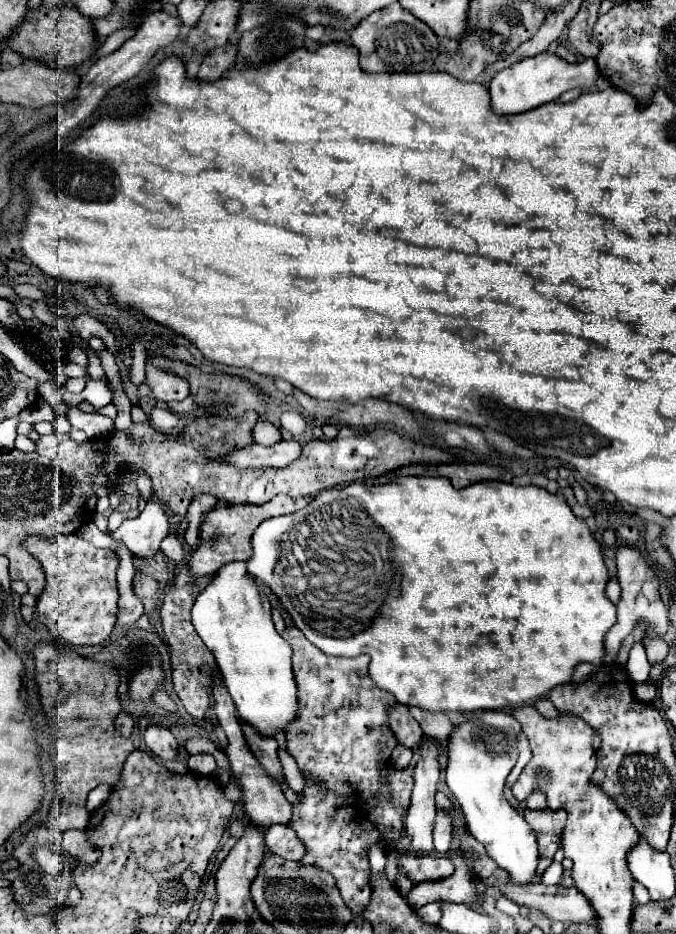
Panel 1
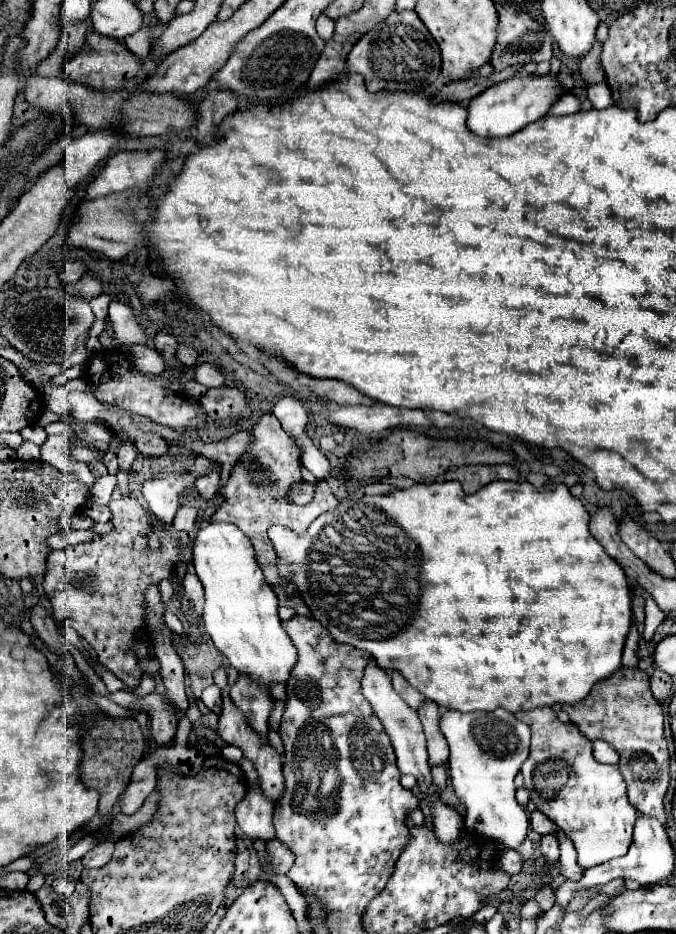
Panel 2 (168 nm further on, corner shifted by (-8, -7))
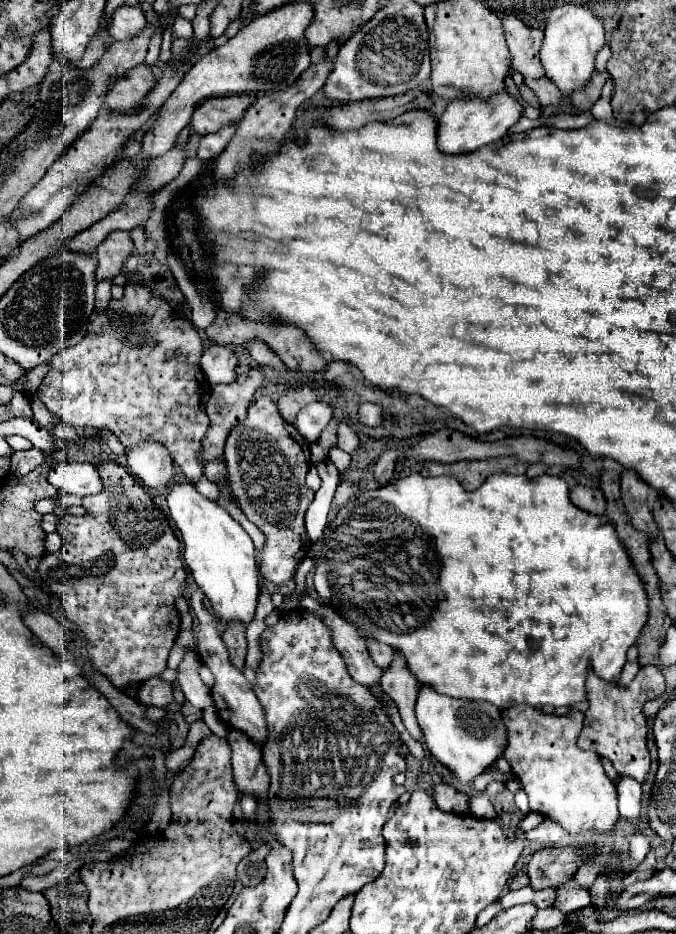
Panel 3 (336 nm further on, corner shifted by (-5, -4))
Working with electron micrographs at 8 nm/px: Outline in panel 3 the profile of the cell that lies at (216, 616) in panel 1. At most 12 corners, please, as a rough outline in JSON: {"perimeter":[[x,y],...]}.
{"perimeter":[[192,483],[166,501],[186,565],[224,623],[258,603],[254,543]]}

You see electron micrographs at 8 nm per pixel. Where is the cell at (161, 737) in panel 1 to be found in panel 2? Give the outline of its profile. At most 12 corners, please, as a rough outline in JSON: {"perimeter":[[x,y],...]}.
{"perimeter":[[161,696],[139,702],[151,716],[151,734],[159,746],[175,740],[177,718]]}

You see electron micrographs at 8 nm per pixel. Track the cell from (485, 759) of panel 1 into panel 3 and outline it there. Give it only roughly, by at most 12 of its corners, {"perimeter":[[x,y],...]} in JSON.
{"perimeter":[[422,685],[416,719],[430,753],[468,785],[504,753],[488,701]]}

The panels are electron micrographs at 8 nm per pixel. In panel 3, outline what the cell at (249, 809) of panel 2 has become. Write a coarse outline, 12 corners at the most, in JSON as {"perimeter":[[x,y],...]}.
{"perimeter":[[228,729],[234,781],[258,803],[268,797],[262,749]]}

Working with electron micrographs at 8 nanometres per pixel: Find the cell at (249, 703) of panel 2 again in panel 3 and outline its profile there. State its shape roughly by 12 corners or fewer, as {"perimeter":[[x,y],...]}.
{"perimeter":[[228,625],[222,639],[232,663],[242,669],[246,657],[246,627]]}

